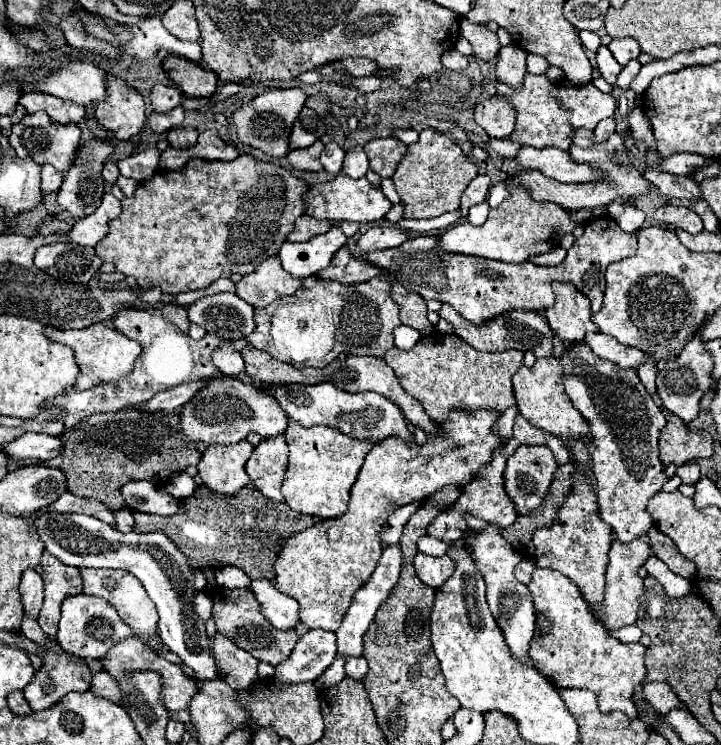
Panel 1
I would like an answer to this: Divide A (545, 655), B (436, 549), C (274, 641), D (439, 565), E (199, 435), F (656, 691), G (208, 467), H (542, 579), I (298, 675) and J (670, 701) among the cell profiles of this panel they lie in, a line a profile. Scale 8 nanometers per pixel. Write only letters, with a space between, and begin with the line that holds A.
A H
B
C
D
E
F J
G
I

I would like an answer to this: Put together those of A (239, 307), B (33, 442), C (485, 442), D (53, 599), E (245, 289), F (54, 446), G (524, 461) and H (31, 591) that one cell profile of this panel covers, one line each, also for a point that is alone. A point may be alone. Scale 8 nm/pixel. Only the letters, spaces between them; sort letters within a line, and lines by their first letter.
A
B F
C
D
E
G
H

